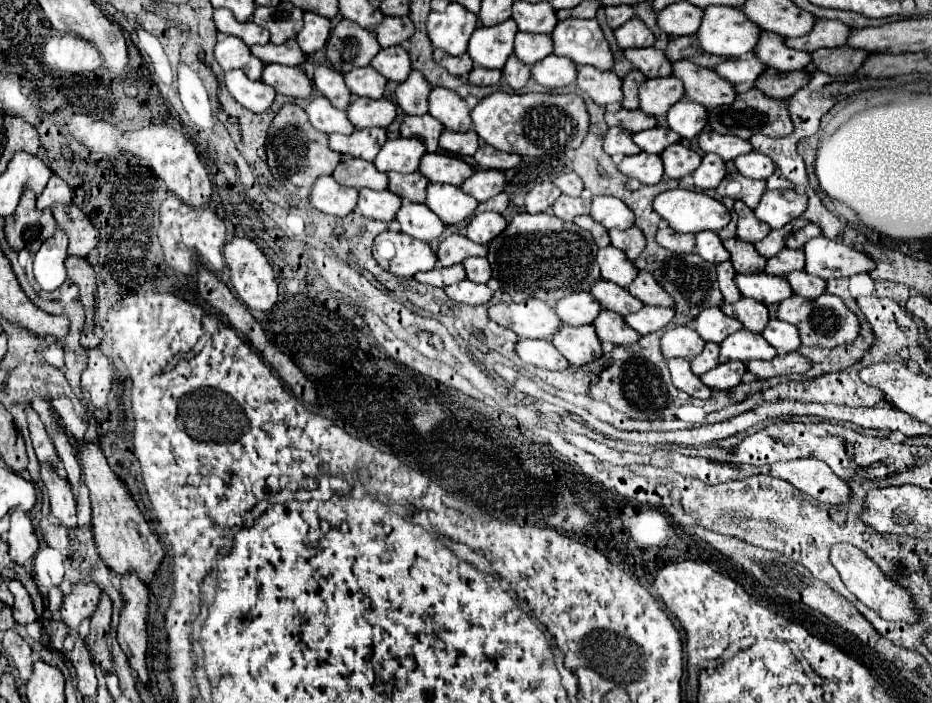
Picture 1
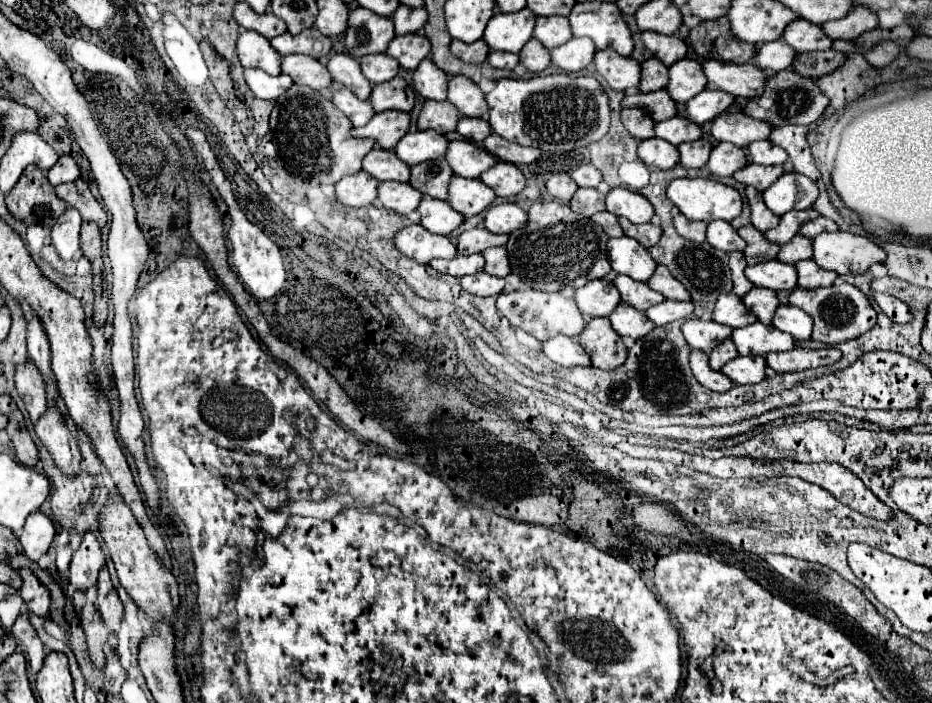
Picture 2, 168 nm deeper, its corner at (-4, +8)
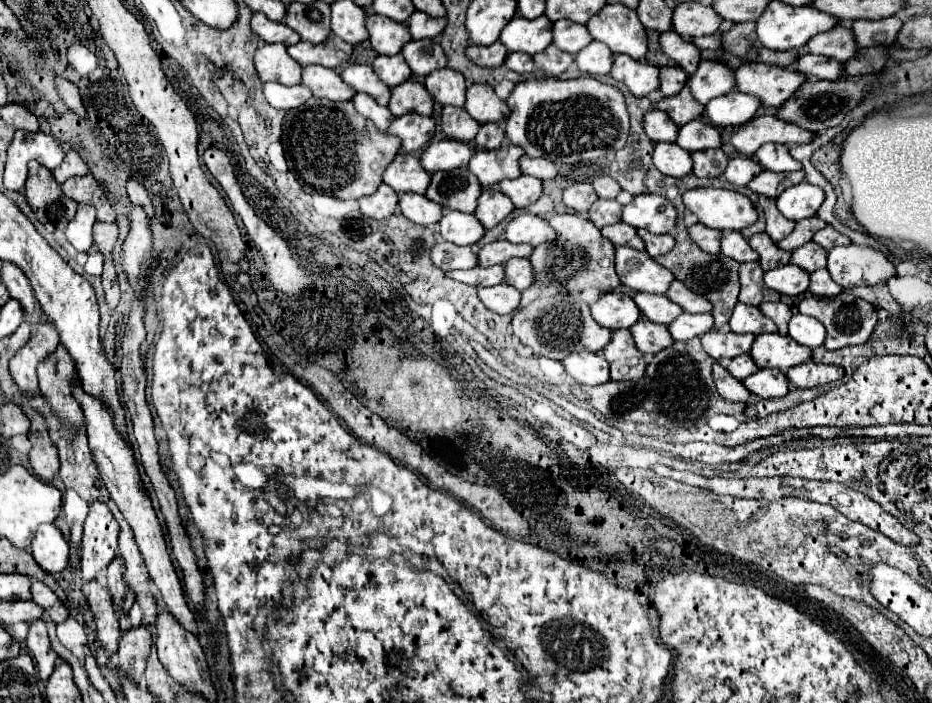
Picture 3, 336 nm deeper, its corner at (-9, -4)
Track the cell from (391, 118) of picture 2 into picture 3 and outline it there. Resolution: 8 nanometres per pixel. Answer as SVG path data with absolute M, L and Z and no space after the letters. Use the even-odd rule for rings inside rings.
M407 114L395 118L387 128L387 134L397 136L401 140L401 152L411 154L421 150L429 142L429 138L433 138L435 122L429 116Z

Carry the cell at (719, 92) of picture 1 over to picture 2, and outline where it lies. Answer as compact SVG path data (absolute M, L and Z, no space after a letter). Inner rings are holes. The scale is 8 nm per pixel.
M706 60L704 72L708 78L708 88L724 90L736 98L754 98L764 92L766 72L752 62L732 64L722 60Z

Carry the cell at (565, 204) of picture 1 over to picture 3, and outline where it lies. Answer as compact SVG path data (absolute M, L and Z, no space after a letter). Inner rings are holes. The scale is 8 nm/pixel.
M597 200L591 204L587 216L597 228L603 228L607 224L621 222L621 208L623 206L617 204L615 200Z

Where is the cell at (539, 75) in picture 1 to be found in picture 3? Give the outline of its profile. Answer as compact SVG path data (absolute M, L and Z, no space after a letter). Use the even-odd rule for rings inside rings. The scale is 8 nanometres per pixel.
M591 42L589 46L585 46L581 52L575 54L575 64L581 72L591 74L591 76L599 76L599 74L609 74L611 70L611 62L613 62L613 54L611 50L601 44L601 42Z

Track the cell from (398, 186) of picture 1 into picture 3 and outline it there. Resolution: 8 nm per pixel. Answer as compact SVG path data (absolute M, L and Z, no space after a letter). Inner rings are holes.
M467 168L433 172L431 184L425 192L427 198L441 204L443 208L451 208L459 212L473 212L479 194L481 194L481 186Z

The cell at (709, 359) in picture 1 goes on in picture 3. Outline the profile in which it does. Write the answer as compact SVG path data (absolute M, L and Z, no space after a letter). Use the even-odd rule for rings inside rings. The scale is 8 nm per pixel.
M741 354L741 356L737 356L737 358L733 358L733 360L729 362L727 370L729 370L729 374L735 376L737 380L743 380L745 376L753 374L753 372L759 370L759 368L753 364L753 360L751 360L749 354Z

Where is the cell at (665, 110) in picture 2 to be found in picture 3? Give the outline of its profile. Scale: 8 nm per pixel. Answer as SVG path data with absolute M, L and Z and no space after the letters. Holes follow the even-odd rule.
M685 86L679 94L675 96L669 96L669 98L663 98L659 102L653 104L655 110L661 110L661 112L667 112L669 118L677 124L677 126L683 126L695 118L699 118L705 110L705 106L701 106L699 102L693 100L689 88Z

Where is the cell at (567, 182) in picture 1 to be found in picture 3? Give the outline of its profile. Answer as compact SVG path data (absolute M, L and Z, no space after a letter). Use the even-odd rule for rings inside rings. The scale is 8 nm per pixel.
M597 176L593 180L593 190L599 198L615 198L619 194L619 184L611 176Z

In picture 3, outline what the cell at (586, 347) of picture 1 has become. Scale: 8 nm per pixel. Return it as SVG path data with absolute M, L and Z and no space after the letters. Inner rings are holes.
M615 330L611 342L601 350L601 356L611 366L611 380L639 380L645 374L643 354L635 348L629 330Z

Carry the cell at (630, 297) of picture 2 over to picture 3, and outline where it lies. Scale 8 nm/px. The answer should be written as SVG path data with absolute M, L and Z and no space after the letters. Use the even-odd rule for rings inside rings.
M637 292L633 296L635 304L639 306L641 314L657 324L669 324L673 322L683 310L671 302L667 296L659 296L659 294L645 294L645 292Z

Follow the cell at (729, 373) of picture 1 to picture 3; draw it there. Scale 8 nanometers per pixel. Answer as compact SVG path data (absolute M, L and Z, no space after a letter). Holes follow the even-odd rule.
M761 368L743 380L745 388L759 398L781 398L789 390L787 376L775 368Z

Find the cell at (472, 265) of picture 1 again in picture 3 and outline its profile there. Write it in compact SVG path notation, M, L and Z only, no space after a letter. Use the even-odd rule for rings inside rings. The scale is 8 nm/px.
M511 258L505 266L505 282L517 290L525 290L533 284L533 268L527 258Z

